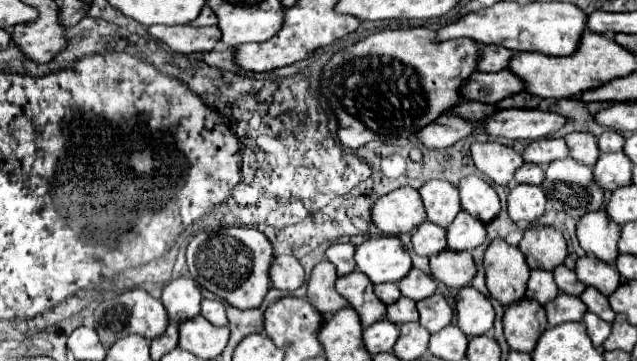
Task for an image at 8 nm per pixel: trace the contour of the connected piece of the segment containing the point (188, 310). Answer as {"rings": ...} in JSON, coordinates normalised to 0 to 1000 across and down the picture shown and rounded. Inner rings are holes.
{"rings":[[[276,773],[257,795],[254,839],[264,861],[264,878],[276,895],[295,889],[314,867],[314,801],[301,773]]]}

